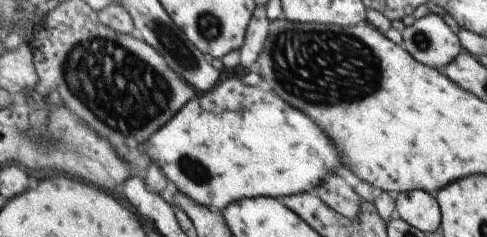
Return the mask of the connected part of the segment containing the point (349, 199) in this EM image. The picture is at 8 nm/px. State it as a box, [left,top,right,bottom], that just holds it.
[316,172,362,219]

